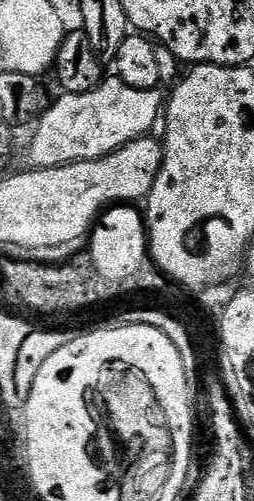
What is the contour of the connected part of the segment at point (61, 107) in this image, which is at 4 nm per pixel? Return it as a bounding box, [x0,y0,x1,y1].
[27,77,165,167]

